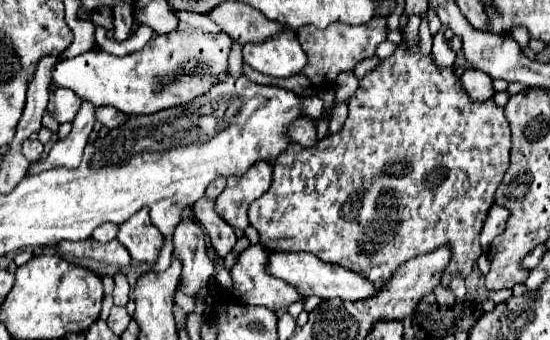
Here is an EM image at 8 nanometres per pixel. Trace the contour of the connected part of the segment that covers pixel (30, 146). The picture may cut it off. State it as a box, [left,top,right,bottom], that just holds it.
[22,140,44,162]

